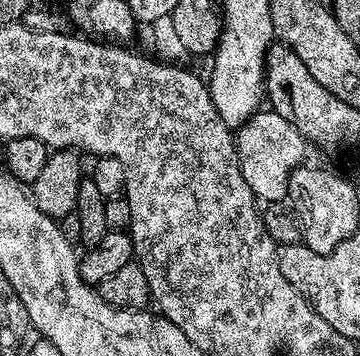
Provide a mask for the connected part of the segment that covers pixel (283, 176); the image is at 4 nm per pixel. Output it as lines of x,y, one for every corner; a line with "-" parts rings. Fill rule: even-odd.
261,109
239,127
234,142
242,177
246,177
246,185
250,185
253,196
265,204
283,200
288,193
288,178
305,162
306,140
300,130
277,111

